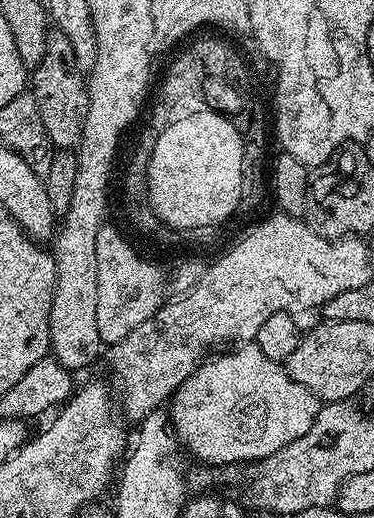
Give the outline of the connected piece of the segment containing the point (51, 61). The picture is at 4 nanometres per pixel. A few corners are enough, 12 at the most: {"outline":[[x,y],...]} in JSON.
{"outline":[[51,32],[32,92],[55,150],[80,143],[88,81]]}

